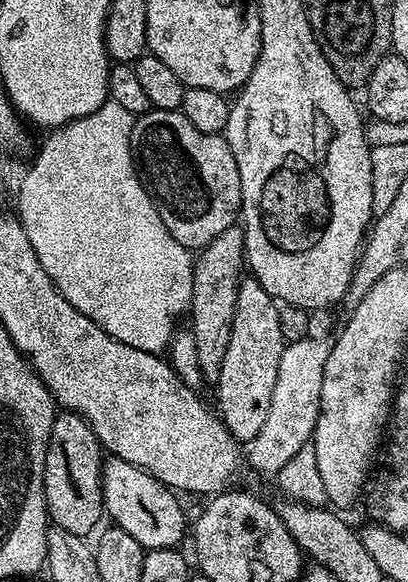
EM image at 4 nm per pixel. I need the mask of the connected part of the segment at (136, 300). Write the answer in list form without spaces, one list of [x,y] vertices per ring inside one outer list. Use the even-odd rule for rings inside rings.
[[[108,101],[101,105],[101,109],[89,113],[85,117],[74,119],[72,123],[67,123],[64,127],[54,128],[48,134],[51,136],[44,141],[43,148],[36,153],[35,164],[28,169],[27,176],[19,183],[17,218],[19,224],[25,229],[25,237],[29,237],[29,245],[33,245],[33,253],[37,253],[37,261],[41,261],[41,269],[45,269],[45,273],[49,273],[49,277],[55,288],[61,293],[61,297],[65,297],[65,301],[69,301],[69,305],[73,305],[73,309],[85,313],[85,317],[89,317],[89,321],[93,321],[102,331],[109,333],[109,337],[113,337],[125,345],[133,345],[142,351],[163,353],[166,352],[167,344],[171,342],[171,337],[177,330],[175,318],[182,311],[184,314],[191,305],[193,255],[188,247],[181,245],[181,241],[177,241],[177,237],[173,237],[173,233],[169,233],[169,229],[165,229],[165,221],[161,221],[161,213],[157,213],[151,200],[151,194],[147,192],[142,179],[139,178],[135,159],[131,155],[131,130],[135,121],[136,116],[131,115],[129,109]]]

